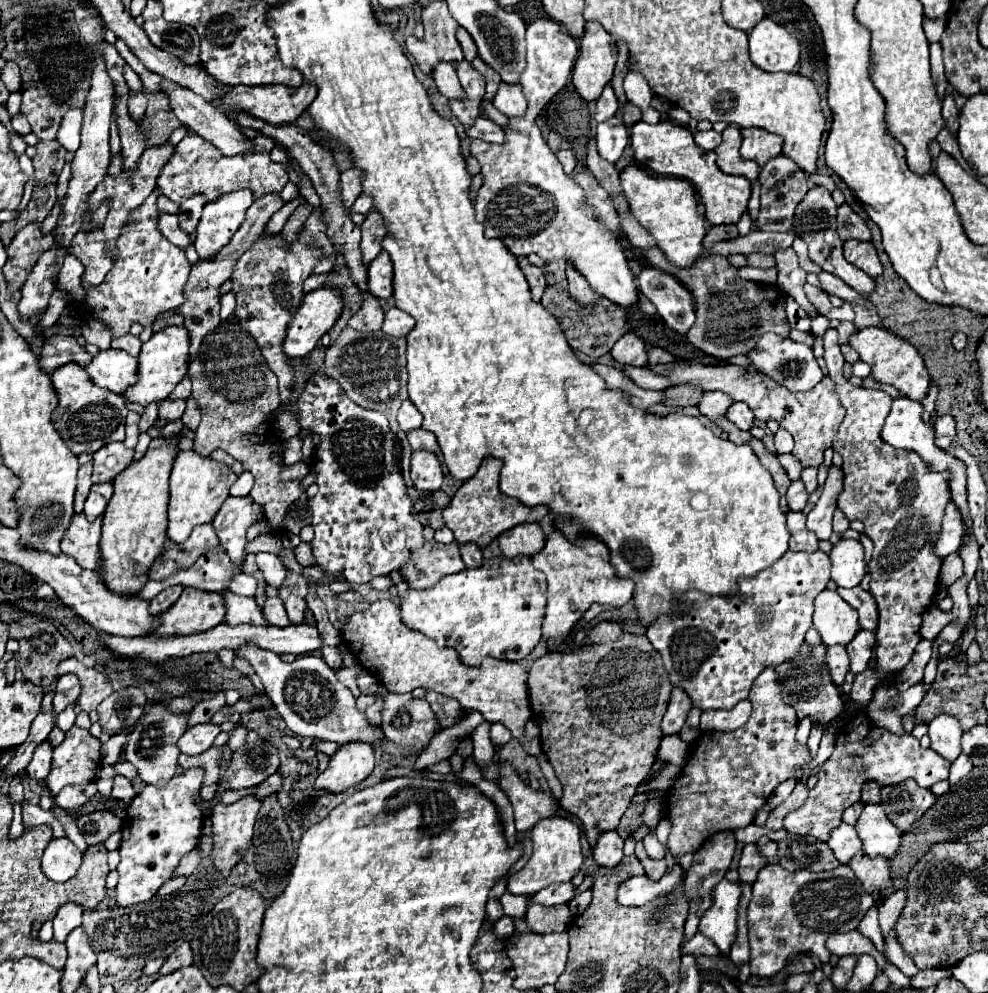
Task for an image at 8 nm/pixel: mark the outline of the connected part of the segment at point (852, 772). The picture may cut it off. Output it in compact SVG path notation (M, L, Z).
M860 714L854 718L854 722L838 736L834 754L830 760L824 762L820 774L818 774L818 784L814 786L812 792L808 792L808 798L804 804L790 812L784 820L784 830L792 834L802 834L802 836L814 836L820 842L828 842L830 832L842 824L842 814L848 806L856 804L860 800L862 784L868 780L876 780L882 786L888 784L900 784L908 778L914 778L922 788L930 788L940 780L948 778L950 770L950 760L942 758L934 750L924 750L920 748L920 742L911 734L894 736L886 732L876 744L864 746L864 738L870 732L870 720L866 714Z

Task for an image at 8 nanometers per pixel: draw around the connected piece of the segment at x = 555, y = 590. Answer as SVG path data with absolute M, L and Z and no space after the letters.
M554 530L546 538L542 552L532 556L536 570L546 574L548 580L548 606L546 606L546 638L560 644L570 628L584 616L592 604L612 604L614 608L624 606L632 600L634 582L620 580L614 566L608 562L608 548L596 538L582 538L570 542L560 530Z

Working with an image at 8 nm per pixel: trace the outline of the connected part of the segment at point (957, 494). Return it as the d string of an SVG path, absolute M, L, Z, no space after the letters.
M900 396L892 402L892 408L884 420L884 426L880 430L880 436L886 444L894 446L894 448L906 448L906 450L914 450L920 454L922 460L926 460L926 464L930 468L936 468L936 470L948 470L952 474L952 480L950 480L950 492L952 492L952 502L960 508L962 516L964 516L964 522L968 526L966 530L966 536L970 534L970 516L968 516L968 502L966 502L966 480L964 480L964 464L960 464L960 460L956 460L954 456L950 456L948 452L940 450L936 444L934 444L934 428L930 422L924 422L922 420L922 406L920 402L914 402L906 396Z

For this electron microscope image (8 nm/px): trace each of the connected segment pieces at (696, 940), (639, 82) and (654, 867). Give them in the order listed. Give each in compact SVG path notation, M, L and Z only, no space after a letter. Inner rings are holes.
M694 934L686 944L684 944L684 952L692 954L692 956L718 956L720 950L716 948L716 944L712 944L712 940L708 940L704 934Z
M630 72L624 78L624 90L626 90L628 100L642 110L646 122L650 122L650 124L658 122L658 112L654 108L650 108L650 104L648 104L652 100L652 90L650 90L650 86L642 74Z
M642 848L642 856L644 856L642 864L644 864L646 876L650 876L652 880L662 878L662 874L664 874L664 870L666 870L666 862L656 862L656 860L650 860L650 858L648 858L648 854L644 852L644 848Z

